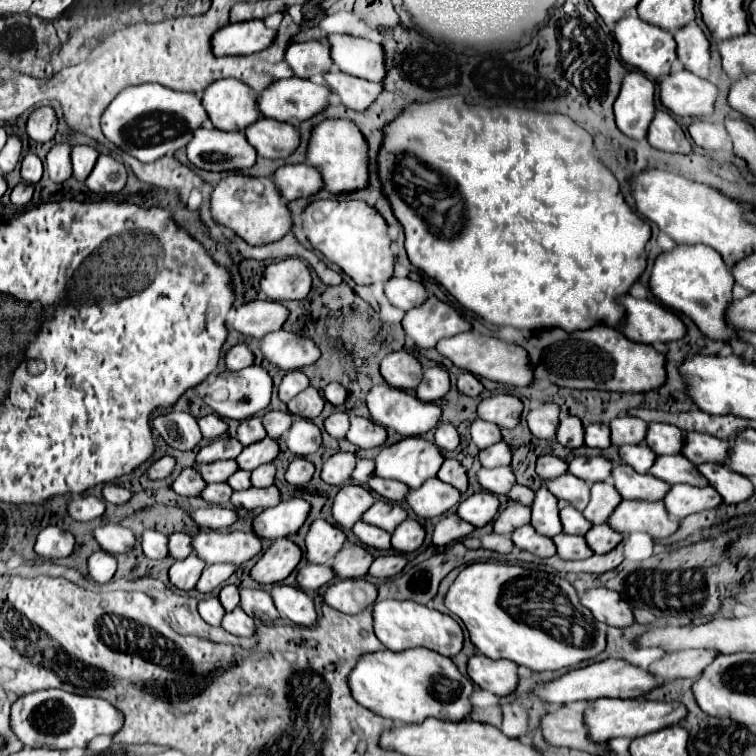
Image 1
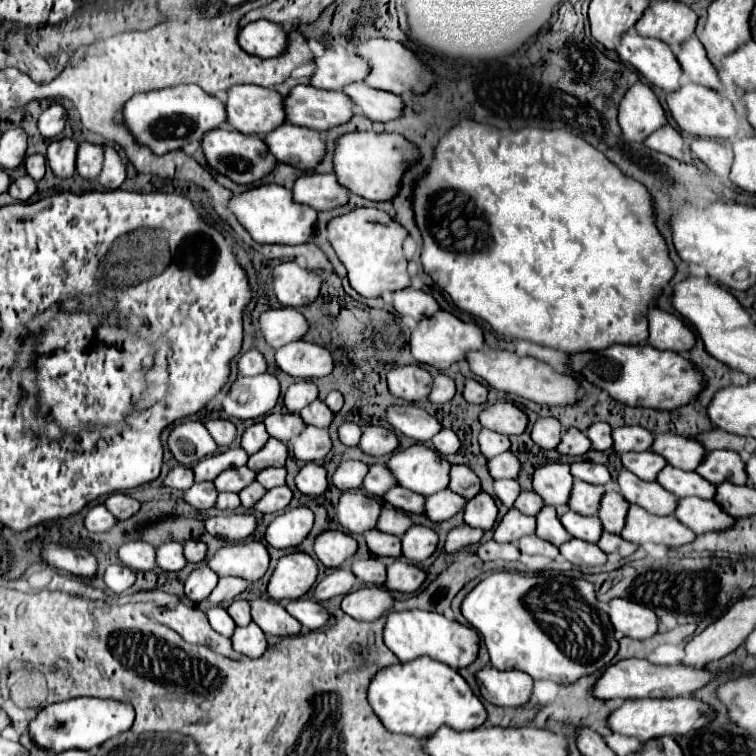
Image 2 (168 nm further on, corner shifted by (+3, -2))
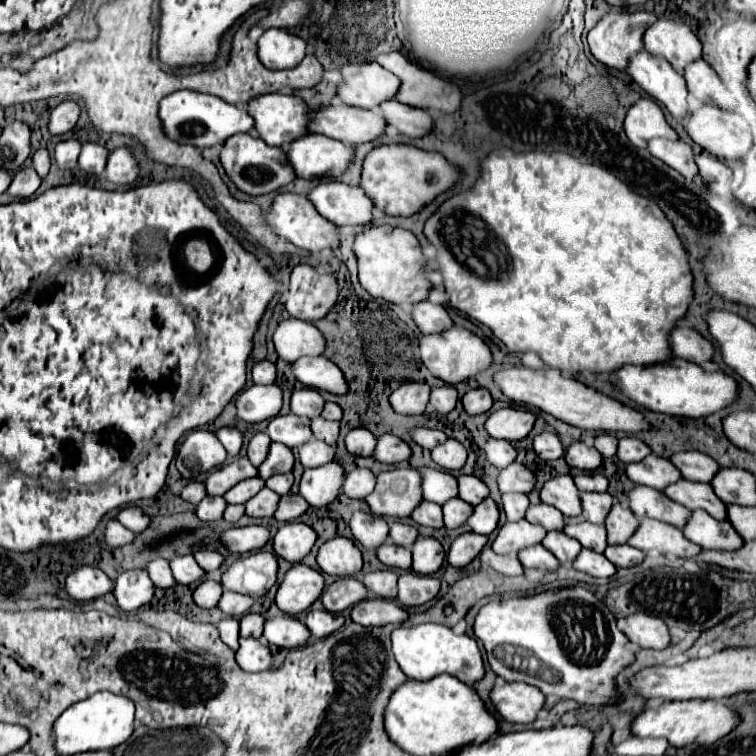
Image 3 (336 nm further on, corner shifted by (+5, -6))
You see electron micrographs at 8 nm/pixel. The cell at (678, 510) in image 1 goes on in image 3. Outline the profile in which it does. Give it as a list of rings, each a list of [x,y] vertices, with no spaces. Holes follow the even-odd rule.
[[[691,511],[683,535],[703,549],[739,549],[743,539],[729,521],[717,521],[707,511]]]

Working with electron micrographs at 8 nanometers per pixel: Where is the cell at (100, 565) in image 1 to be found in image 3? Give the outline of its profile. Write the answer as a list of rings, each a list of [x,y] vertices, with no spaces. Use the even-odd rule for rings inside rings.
[[[143,569],[125,571],[115,579],[113,595],[123,611],[135,611],[153,597],[153,583]]]

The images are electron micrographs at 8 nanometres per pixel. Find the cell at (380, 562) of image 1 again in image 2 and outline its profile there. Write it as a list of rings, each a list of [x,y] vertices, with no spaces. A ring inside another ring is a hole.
[[[395,559],[387,567],[385,587],[391,591],[399,591],[399,593],[415,593],[421,589],[425,579],[427,579],[427,573],[423,569],[419,569],[417,565],[411,565],[407,561]]]

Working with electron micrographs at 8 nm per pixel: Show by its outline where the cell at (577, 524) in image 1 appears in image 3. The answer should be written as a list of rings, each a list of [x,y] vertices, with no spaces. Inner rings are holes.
[[[589,521],[583,523],[575,523],[575,525],[565,525],[563,529],[569,537],[577,539],[583,547],[589,547],[597,553],[603,553],[603,549],[607,547],[605,541],[605,525],[595,525]]]

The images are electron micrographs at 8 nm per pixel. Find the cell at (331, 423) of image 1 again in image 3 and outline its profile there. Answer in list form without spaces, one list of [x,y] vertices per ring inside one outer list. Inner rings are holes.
[[[351,429],[345,437],[345,447],[351,455],[369,457],[375,449],[375,435],[367,429]]]

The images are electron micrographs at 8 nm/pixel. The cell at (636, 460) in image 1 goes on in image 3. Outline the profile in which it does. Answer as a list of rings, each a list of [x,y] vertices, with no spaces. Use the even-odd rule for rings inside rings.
[[[649,455],[643,461],[629,463],[625,471],[633,483],[649,485],[659,491],[663,491],[663,487],[675,483],[681,477],[679,469],[675,469],[675,465],[671,465],[669,459],[663,459],[657,455]]]

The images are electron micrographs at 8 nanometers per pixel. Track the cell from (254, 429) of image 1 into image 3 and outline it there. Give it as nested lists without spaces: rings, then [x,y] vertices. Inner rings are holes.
[[[255,433],[251,437],[251,441],[247,445],[247,457],[255,467],[259,467],[265,461],[267,451],[269,451],[269,443],[271,443],[271,439],[267,437],[267,433]]]

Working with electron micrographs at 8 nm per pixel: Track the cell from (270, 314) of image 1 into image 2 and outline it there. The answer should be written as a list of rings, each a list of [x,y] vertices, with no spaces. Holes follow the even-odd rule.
[[[293,307],[269,309],[261,315],[259,323],[261,323],[261,331],[263,331],[267,343],[273,349],[279,349],[281,345],[299,341],[309,331],[307,319]]]

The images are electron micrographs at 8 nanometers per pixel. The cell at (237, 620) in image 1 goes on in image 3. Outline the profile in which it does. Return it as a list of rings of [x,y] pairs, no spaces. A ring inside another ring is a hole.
[[[247,637],[247,639],[239,639],[239,649],[237,649],[237,663],[241,669],[255,673],[255,671],[263,671],[269,669],[273,657],[269,651],[269,645],[261,639],[255,637]]]

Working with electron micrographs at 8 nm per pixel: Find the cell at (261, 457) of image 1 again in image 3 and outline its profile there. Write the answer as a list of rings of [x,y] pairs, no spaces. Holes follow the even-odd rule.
[[[271,443],[267,459],[257,467],[261,479],[267,479],[277,473],[289,473],[291,469],[293,469],[293,453],[283,443]]]

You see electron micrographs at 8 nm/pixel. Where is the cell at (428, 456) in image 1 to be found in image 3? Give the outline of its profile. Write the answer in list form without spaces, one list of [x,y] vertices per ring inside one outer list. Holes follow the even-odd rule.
[[[419,467],[423,499],[443,505],[451,497],[457,497],[457,479],[449,471],[439,471],[431,467]]]

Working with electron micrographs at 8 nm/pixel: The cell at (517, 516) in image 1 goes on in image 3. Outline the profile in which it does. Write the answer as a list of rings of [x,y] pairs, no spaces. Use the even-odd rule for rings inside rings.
[[[521,519],[521,521],[507,521],[499,529],[499,533],[497,533],[495,541],[493,541],[493,551],[499,553],[499,555],[517,553],[523,547],[541,543],[545,533],[547,531],[543,527],[533,525],[533,523],[525,521],[525,519]]]

